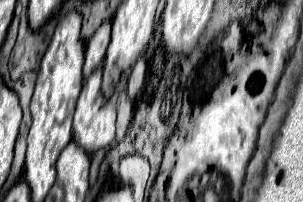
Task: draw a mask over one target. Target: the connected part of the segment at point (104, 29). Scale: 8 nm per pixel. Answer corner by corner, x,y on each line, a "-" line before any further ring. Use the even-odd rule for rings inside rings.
105,21
93,33
93,37
87,41
87,47
85,47
85,67
83,67
83,75
85,77
89,77
95,67
103,65
105,51
109,47
109,39
111,39
111,23

